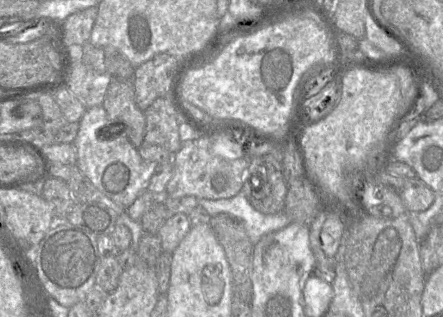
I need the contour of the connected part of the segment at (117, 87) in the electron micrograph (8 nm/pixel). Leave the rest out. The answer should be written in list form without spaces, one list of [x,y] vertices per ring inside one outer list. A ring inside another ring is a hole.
[[[112,78],[106,91],[102,106],[107,113],[108,123],[110,123],[110,125],[113,124],[114,126],[120,125],[122,130],[117,129],[116,131],[118,133],[127,130],[128,139],[136,148],[139,148],[144,142],[146,120],[144,111],[140,110],[135,102],[132,80]]]

